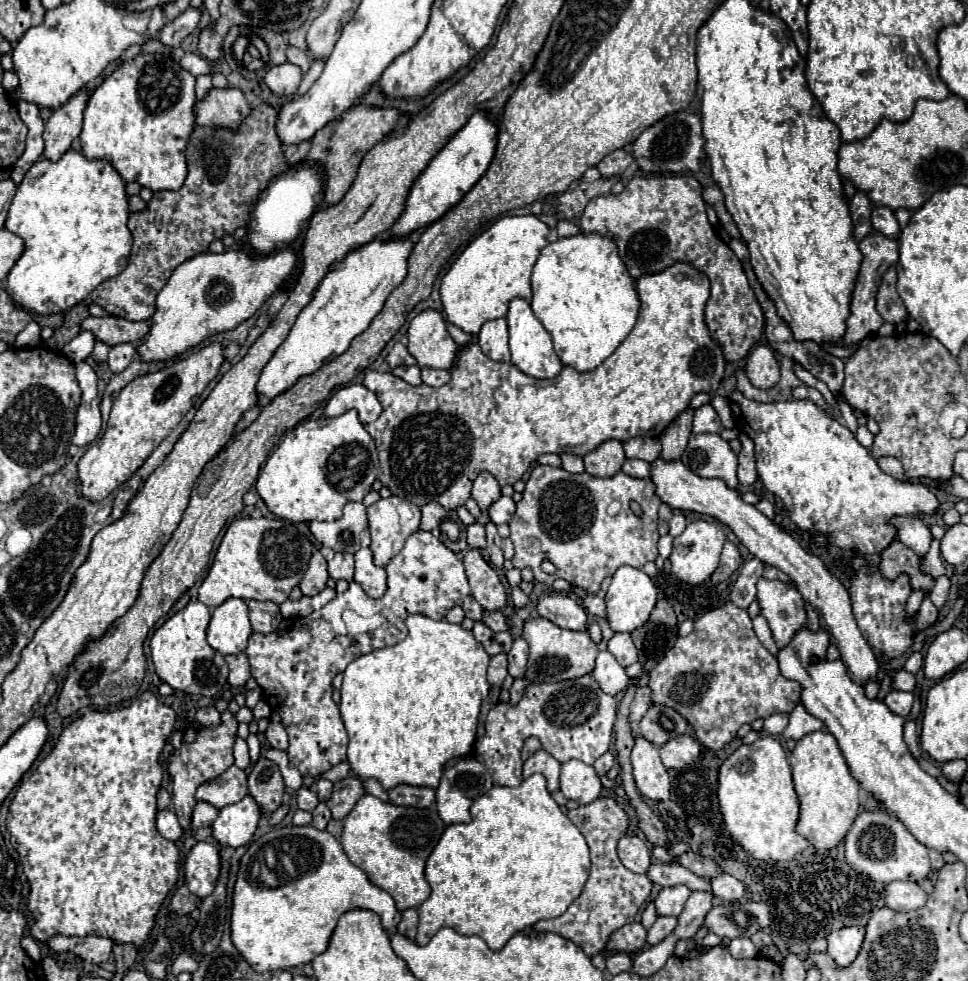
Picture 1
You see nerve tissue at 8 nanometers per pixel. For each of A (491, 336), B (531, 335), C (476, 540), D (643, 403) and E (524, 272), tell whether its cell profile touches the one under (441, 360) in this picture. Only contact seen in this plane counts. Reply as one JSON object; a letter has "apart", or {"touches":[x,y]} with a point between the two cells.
{"A":"apart","B":"apart","C":"apart","D":{"touches":[454,359]},"E":{"touches":[444,317]}}

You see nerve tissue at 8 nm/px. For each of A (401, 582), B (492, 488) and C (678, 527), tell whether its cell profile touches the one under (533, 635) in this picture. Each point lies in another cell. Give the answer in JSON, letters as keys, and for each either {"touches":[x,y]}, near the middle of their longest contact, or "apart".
{"A":"apart","B":"apart","C":"apart"}

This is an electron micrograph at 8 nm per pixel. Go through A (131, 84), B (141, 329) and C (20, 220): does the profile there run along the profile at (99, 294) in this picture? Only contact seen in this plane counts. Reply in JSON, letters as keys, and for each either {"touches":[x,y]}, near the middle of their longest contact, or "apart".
{"A":{"touches":[186,166]},"B":{"touches":[128,319]},"C":{"touches":[127,259]}}

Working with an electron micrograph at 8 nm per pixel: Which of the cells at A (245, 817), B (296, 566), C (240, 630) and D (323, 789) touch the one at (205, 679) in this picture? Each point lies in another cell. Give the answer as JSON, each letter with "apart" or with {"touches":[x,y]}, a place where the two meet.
{"A":"apart","B":{"touches":[204,604]},"C":{"touches":[207,640]},"D":"apart"}

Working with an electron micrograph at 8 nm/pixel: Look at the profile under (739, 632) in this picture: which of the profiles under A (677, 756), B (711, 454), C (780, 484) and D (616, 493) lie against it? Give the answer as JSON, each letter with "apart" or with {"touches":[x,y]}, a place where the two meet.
{"A":{"touches":[696,739]},"B":"apart","C":"apart","D":"apart"}

